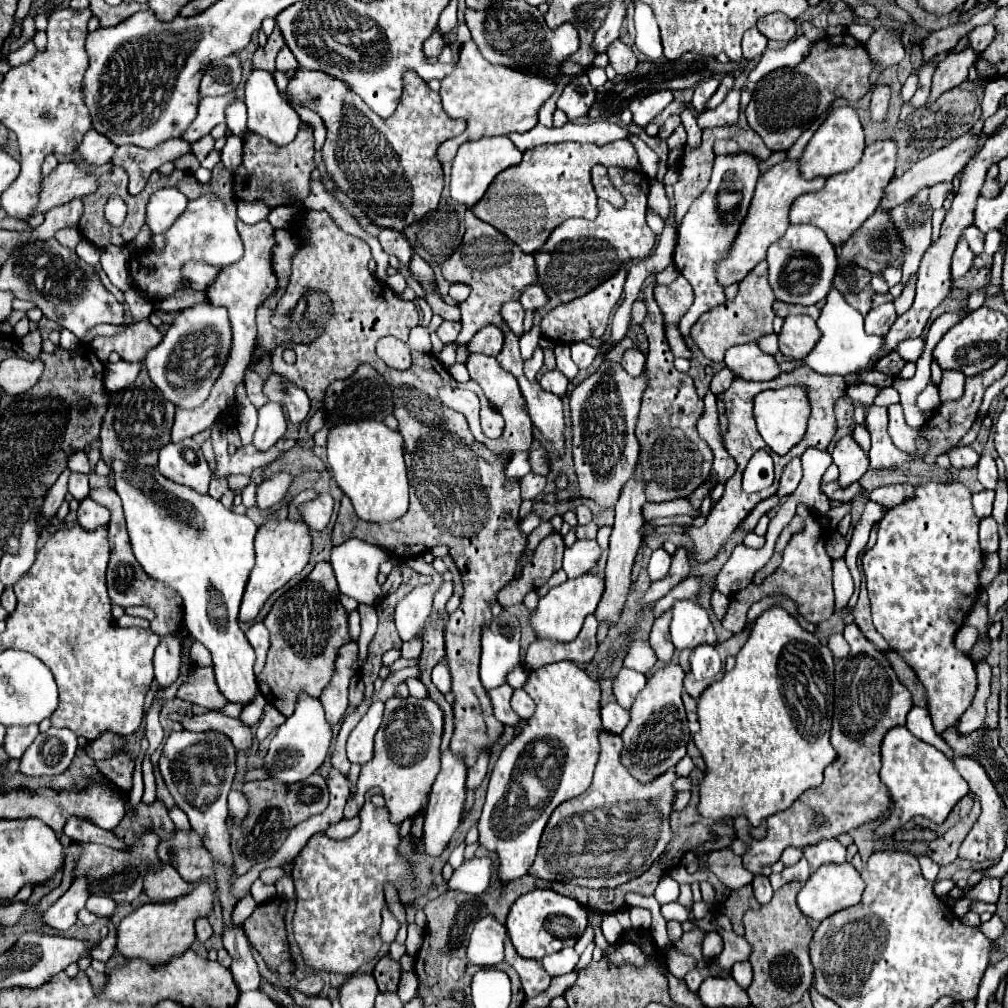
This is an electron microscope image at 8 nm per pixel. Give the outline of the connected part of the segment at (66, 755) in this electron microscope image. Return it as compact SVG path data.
M49 728L45 734L39 734L35 742L27 748L27 752L21 758L21 772L27 776L53 776L61 774L69 768L73 756L77 750L77 736L67 728Z

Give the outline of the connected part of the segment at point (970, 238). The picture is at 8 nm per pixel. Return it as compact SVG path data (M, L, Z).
M973 226L973 228L967 228L967 232L963 232L963 238L969 242L969 248L975 252L975 254L981 254L983 252L983 244L985 244L985 234Z

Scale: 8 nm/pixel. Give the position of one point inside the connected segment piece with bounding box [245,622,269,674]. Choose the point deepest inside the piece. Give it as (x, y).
(258, 636)

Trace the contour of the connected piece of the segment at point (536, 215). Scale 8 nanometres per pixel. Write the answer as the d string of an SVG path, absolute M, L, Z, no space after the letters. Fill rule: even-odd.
M627 138L605 146L579 142L541 144L523 154L523 164L501 172L471 212L509 236L525 254L533 254L567 218L597 218L597 194L591 186L591 168L599 163L607 168L634 169L639 158Z

